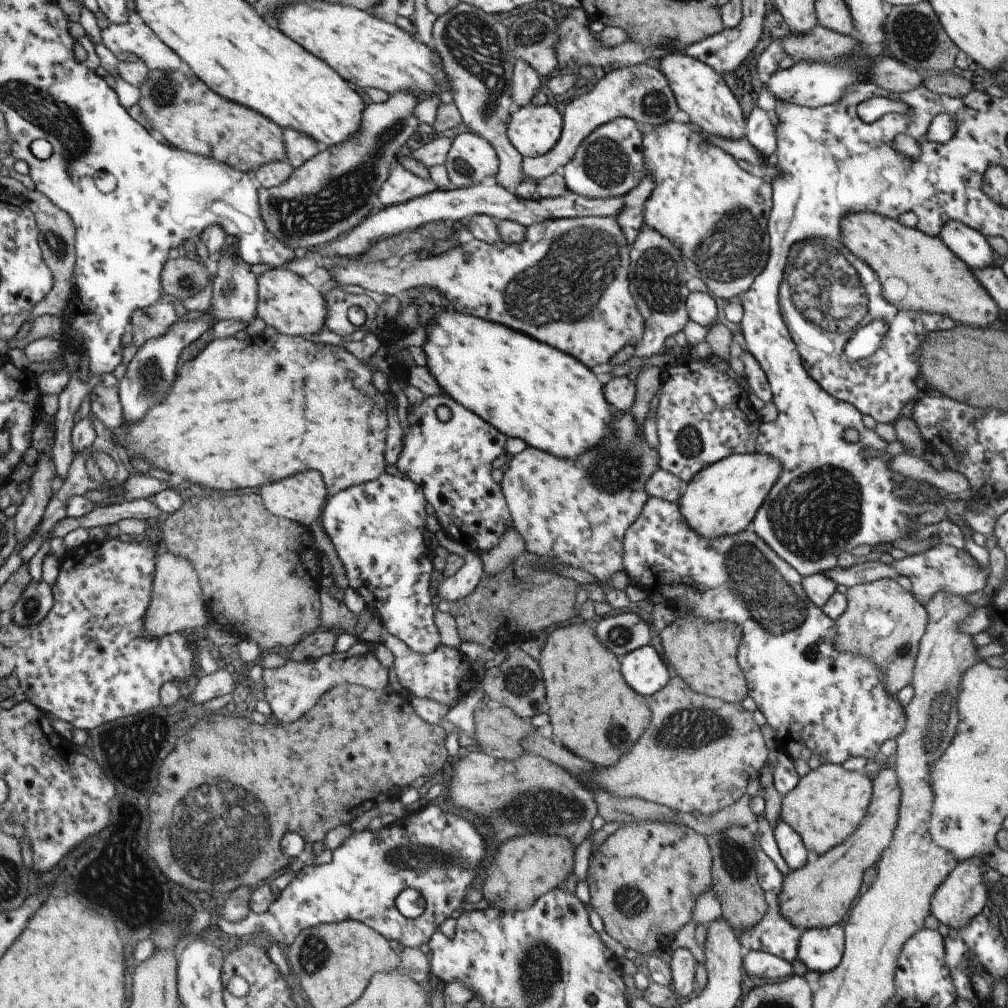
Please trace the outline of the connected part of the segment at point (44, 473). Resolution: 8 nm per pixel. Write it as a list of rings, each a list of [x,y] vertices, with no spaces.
[[[41,453],[35,472],[30,478],[28,491],[17,508],[15,515],[16,534],[20,542],[31,538],[39,528],[46,508],[54,495],[54,480],[57,470],[54,456],[51,453]]]

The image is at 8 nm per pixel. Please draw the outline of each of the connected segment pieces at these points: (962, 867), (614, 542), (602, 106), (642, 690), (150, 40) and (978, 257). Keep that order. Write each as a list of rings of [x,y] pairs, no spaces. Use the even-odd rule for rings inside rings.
[[[963,860],[956,864],[957,866],[953,867],[953,870],[949,872],[945,880],[939,885],[939,888],[935,890],[935,894],[931,898],[930,912],[943,926],[959,931],[981,912],[981,908],[985,906],[988,894],[980,869],[983,864],[979,860]]]
[[[612,409],[610,415],[610,433],[589,451],[581,453],[576,460],[559,458],[529,446],[514,454],[502,475],[500,489],[509,511],[510,524],[523,539],[525,552],[589,573],[595,582],[599,582],[604,600],[619,612],[630,610],[633,605],[623,591],[615,590],[605,582],[612,574],[623,571],[623,535],[629,525],[637,520],[647,500],[646,482],[658,468],[660,458],[657,450],[647,445],[645,437],[640,435],[640,428],[628,410]]]
[[[641,63],[628,67],[615,67],[606,73],[593,85],[591,91],[572,99],[563,110],[562,129],[557,142],[538,157],[522,157],[522,178],[531,177],[536,180],[555,173],[569,162],[579,143],[594,129],[603,123],[617,117],[625,117],[639,124],[661,126],[668,123],[678,106],[671,89],[659,69]]]
[[[650,645],[633,649],[619,660],[621,676],[627,686],[645,698],[664,687],[670,679],[661,658]]]
[[[111,23],[101,30],[100,37],[113,55],[133,52],[149,71],[177,71],[181,66],[181,59],[145,23]]]
[[[948,220],[937,237],[971,269],[983,269],[993,262],[992,250],[985,237],[958,220]]]

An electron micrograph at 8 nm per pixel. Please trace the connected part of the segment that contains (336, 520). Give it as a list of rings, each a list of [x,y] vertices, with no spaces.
[[[381,473],[374,481],[343,489],[327,497],[318,521],[341,561],[348,586],[365,600],[365,607],[379,618],[385,632],[417,654],[427,654],[441,643],[429,599],[432,563],[428,546],[423,543],[427,516],[425,504],[422,489],[414,482],[403,476],[399,478]]]

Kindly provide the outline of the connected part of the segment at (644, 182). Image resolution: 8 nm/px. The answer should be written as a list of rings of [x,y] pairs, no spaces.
[[[645,173],[637,186],[621,197],[623,199],[622,211],[613,218],[621,227],[628,246],[635,240],[643,225],[644,202],[653,188],[655,188],[655,181],[652,179],[652,174]]]

